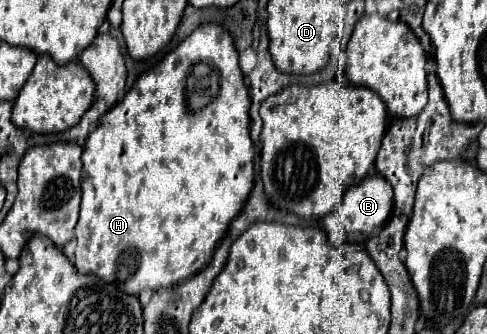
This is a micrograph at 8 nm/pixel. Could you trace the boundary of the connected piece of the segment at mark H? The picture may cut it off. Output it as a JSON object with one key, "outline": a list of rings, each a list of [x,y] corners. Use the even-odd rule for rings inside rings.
{"outline":[[[206,23],[194,29],[174,51],[170,51],[160,65],[156,65],[152,71],[144,73],[134,87],[126,93],[126,97],[114,105],[112,111],[100,119],[98,127],[90,133],[84,153],[82,153],[82,203],[80,203],[80,219],[76,225],[76,255],[74,255],[74,267],[80,275],[94,273],[100,279],[114,283],[120,291],[138,295],[142,289],[164,289],[180,283],[182,279],[188,279],[196,275],[208,261],[212,259],[212,253],[216,249],[216,243],[224,237],[230,221],[240,213],[244,207],[248,193],[254,185],[254,147],[250,139],[250,95],[244,85],[242,71],[238,67],[238,51],[232,43],[230,33],[216,25]]]}

